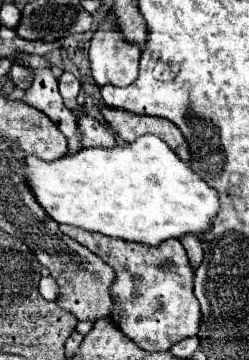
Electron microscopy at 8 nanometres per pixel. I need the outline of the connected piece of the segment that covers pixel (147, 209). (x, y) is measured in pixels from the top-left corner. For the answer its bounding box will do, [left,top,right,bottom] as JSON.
[25,135,221,245]

